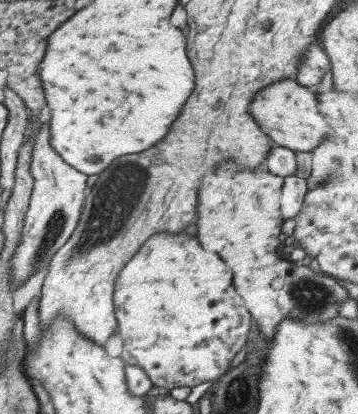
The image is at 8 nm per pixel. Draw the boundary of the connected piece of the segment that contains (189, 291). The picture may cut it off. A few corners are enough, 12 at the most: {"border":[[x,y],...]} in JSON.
{"border":[[155,234],[118,274],[120,357],[167,390],[247,342],[231,268]]}

